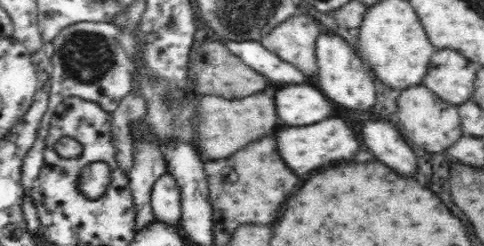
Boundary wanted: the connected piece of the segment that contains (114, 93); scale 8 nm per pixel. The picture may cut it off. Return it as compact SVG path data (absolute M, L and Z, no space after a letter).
M81 21L67 25L52 40L55 53L51 58L53 67L50 75L49 104L42 117L36 141L23 157L21 184L26 194L30 193L34 180L39 176L44 165L44 151L46 151L46 137L51 115L65 97L76 96L86 101L93 101L104 111L112 113L118 107L120 100L132 90L132 62L120 44L118 39L120 32L121 29L112 22Z

